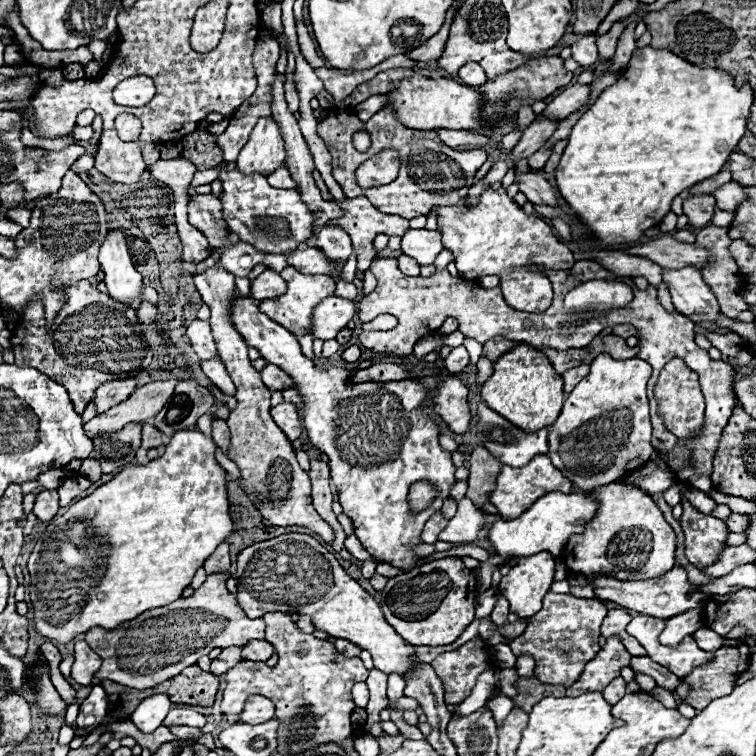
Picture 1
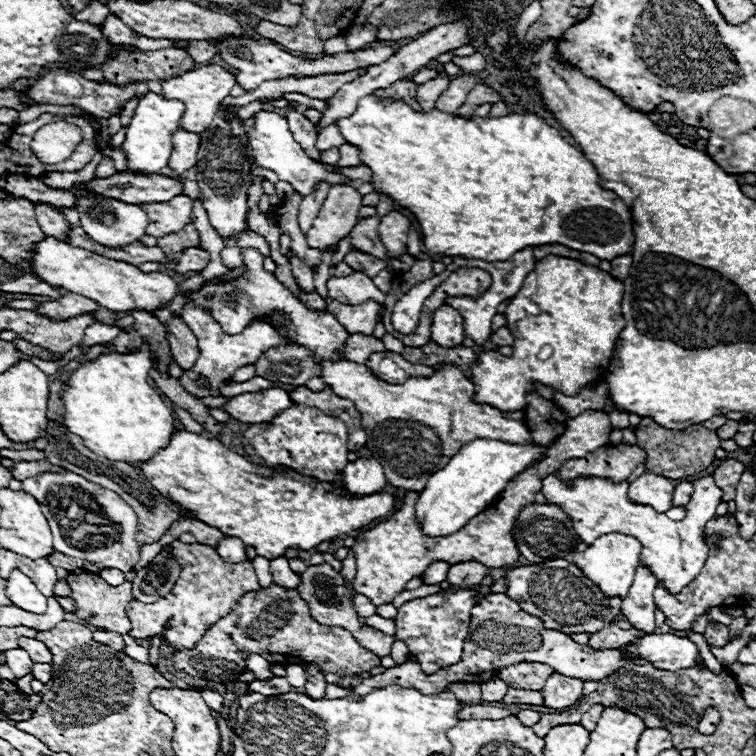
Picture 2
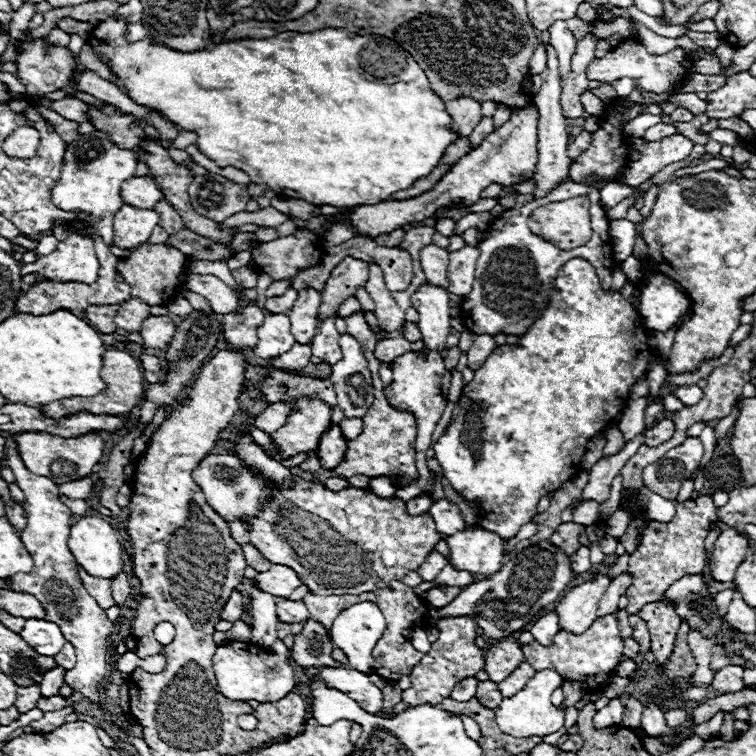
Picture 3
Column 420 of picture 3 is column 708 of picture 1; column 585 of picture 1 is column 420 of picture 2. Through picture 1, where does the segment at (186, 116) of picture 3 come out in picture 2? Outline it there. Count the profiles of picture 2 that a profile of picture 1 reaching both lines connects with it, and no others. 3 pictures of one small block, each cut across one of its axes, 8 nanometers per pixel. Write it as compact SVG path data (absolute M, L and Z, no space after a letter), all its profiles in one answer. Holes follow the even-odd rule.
M364 96L356 112L340 118L336 126L348 144L360 148L362 164L374 172L376 192L386 192L418 218L424 246L434 254L506 262L528 246L564 244L610 262L632 250L634 232L628 206L614 192L600 188L592 162L536 114L464 120L438 110L414 112L400 102Z

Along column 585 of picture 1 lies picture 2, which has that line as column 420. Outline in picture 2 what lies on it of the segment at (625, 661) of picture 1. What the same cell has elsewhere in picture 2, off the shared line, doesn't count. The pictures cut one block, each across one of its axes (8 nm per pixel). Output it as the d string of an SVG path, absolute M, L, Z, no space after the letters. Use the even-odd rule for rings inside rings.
M488 594L482 602L478 602L472 608L470 632L464 642L464 654L456 666L448 666L444 670L438 670L432 676L424 676L420 666L408 660L400 666L388 668L384 674L364 680L362 684L358 684L352 690L352 696L360 698L360 696L370 694L372 690L376 690L380 686L388 686L392 682L396 682L398 686L408 686L408 688L420 690L422 694L438 694L450 682L476 682L476 684L488 682L490 678L494 678L498 674L498 670L502 666L522 662L522 660L550 664L556 672L570 676L570 678L578 678L582 682L588 682L588 680L600 682L602 678L614 674L616 670L620 670L622 666L632 662L624 656L622 650L592 650L590 646L576 644L564 632L544 630L544 626L538 618L524 614L524 610L520 610L520 606L514 600L510 600L506 594Z

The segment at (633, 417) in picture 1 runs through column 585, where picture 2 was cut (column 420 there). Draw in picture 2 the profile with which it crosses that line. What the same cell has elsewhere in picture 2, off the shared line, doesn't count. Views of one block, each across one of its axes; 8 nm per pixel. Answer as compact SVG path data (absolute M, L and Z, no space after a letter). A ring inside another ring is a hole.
M342 360L336 364L326 362L322 370L322 380L330 384L338 396L352 400L354 406L360 410L362 426L368 434L366 450L378 462L382 462L386 470L386 480L394 488L404 488L404 490L414 490L414 492L424 490L428 478L436 470L444 468L444 464L464 444L478 440L478 438L500 440L500 442L510 442L510 444L532 444L532 432L526 428L524 422L506 418L498 408L474 402L474 384L454 366L436 368L436 374L432 378L408 378L408 382L400 386L392 386L372 376L372 372L364 364Z

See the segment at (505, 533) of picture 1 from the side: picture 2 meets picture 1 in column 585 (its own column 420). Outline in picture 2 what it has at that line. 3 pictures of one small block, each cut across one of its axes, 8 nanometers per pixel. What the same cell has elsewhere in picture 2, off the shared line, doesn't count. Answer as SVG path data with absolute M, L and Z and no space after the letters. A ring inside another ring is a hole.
M472 440L454 454L454 458L428 478L426 488L416 500L416 522L426 536L448 536L458 532L470 518L488 508L506 484L524 472L534 460L542 460L544 446L514 446L498 440Z

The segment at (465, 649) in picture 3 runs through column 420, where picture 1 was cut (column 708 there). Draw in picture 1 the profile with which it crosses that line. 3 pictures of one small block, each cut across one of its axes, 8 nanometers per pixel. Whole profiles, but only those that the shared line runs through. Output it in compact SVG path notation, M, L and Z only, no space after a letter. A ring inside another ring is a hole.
M726 638L714 652L712 660L694 668L682 678L682 682L690 684L686 704L696 710L703 710L710 700L730 694L738 676L748 670L748 656L746 642Z

